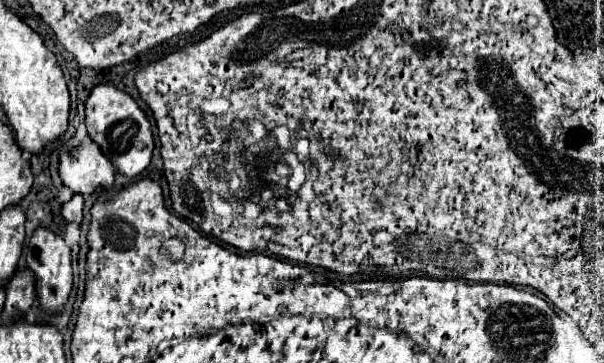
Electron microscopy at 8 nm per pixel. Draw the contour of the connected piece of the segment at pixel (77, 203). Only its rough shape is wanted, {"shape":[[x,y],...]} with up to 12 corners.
{"shape":[[83,197],[73,199],[61,207],[67,223],[83,221]]}

